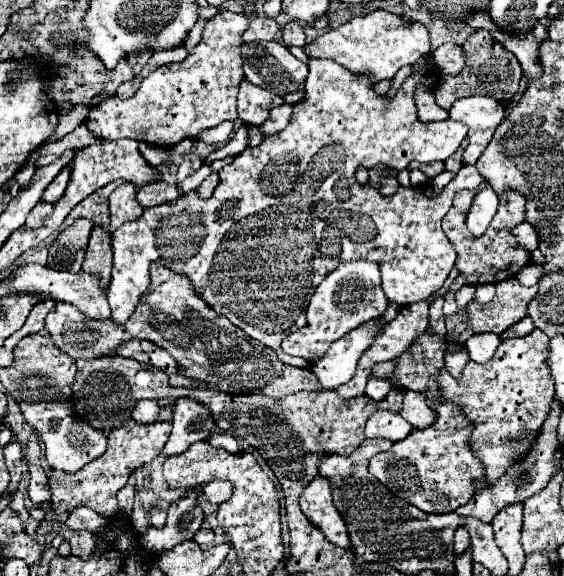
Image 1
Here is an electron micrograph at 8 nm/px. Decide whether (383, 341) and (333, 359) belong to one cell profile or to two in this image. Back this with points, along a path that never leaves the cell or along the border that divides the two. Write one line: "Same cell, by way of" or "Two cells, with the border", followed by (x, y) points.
Two cells, with the border (337, 389), (349, 381), (349, 379), (352, 379), (361, 355), (373, 344), (375, 333), (384, 325)

